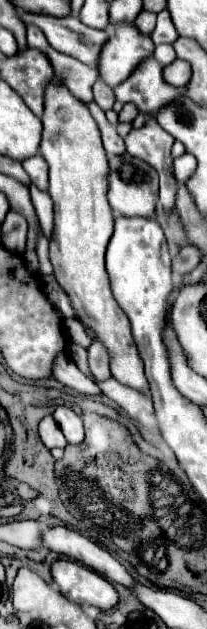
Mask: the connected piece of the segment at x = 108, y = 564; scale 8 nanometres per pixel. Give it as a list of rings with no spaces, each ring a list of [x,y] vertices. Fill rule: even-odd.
[[[65,526],[45,528],[41,534],[43,534],[43,544],[49,550],[57,554],[65,554],[77,562],[83,562],[87,568],[95,570],[97,574],[105,576],[111,582],[119,582],[127,588],[133,588],[135,578],[107,550],[99,548],[95,542],[91,542],[83,534],[69,530]]]

